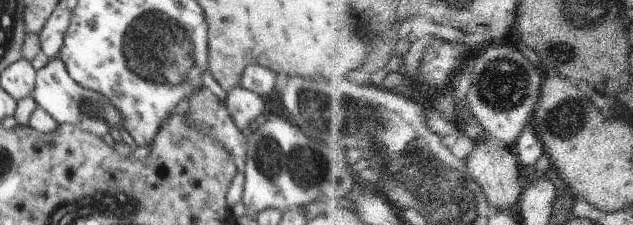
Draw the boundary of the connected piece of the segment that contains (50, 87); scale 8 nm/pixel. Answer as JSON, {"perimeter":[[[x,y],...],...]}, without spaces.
{"perimeter":[[[59,58],[51,59],[45,67],[36,71],[34,89],[30,97],[38,107],[47,111],[58,125],[80,126],[96,134],[102,140],[106,133],[110,133],[111,129],[118,128],[120,131],[122,130],[123,119],[119,110],[98,92],[83,88],[73,81],[63,61]]]}

